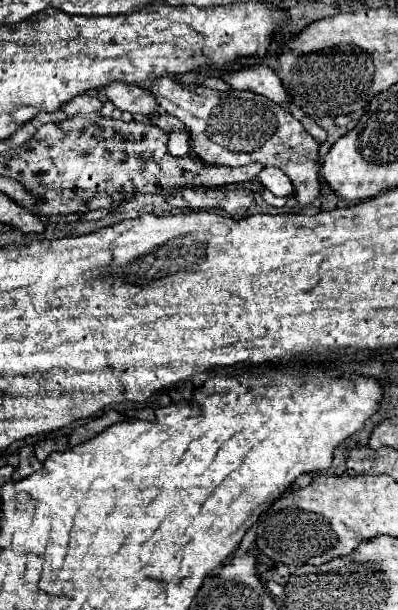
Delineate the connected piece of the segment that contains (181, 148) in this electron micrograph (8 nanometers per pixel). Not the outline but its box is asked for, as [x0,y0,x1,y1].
[169,132,189,156]

